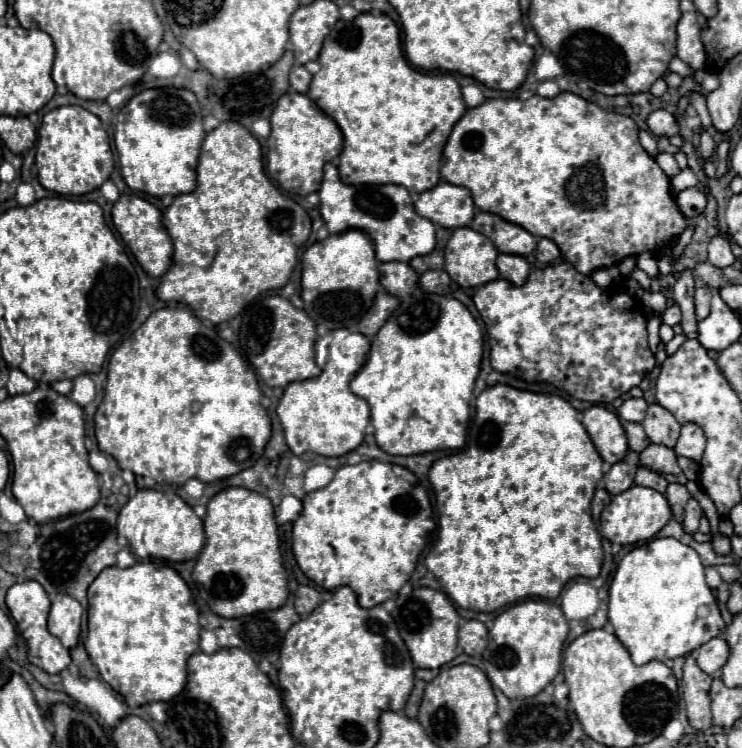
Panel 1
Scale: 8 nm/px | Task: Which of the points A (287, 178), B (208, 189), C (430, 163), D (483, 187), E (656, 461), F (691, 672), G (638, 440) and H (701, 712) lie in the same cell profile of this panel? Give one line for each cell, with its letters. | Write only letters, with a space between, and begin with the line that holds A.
A
B
C
D
E
F H
G

